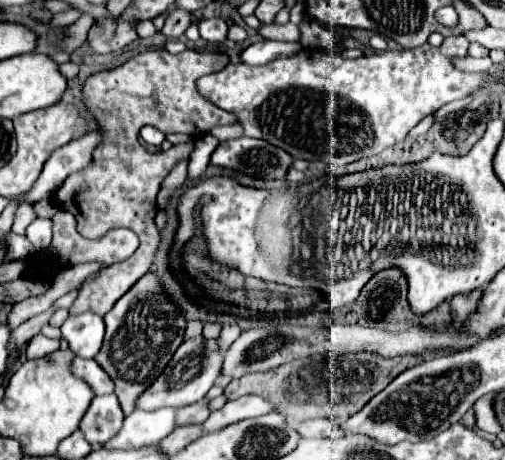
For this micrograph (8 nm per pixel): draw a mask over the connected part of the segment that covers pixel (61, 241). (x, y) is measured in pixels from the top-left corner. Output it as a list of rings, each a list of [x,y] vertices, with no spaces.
[[[57,211],[53,217],[53,247],[57,249],[57,257],[67,265],[99,261],[103,265],[111,265],[129,258],[139,247],[139,237],[131,229],[111,229],[101,241],[85,241],[75,229],[75,217],[69,211]]]

